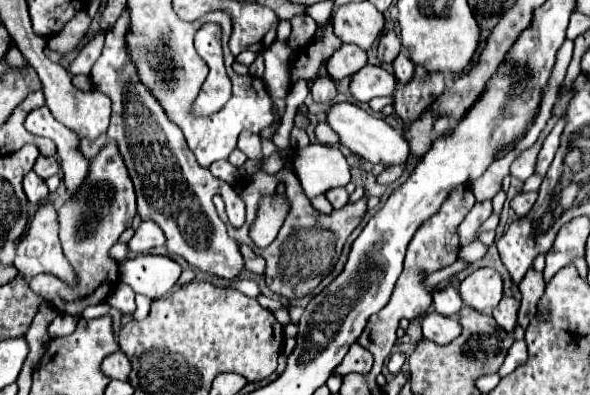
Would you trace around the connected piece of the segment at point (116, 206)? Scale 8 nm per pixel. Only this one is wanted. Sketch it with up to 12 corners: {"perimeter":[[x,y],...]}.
{"perimeter":[[109,141],[83,187],[57,209],[81,285],[29,287],[79,317],[119,281],[109,255],[137,215],[127,167]]}

